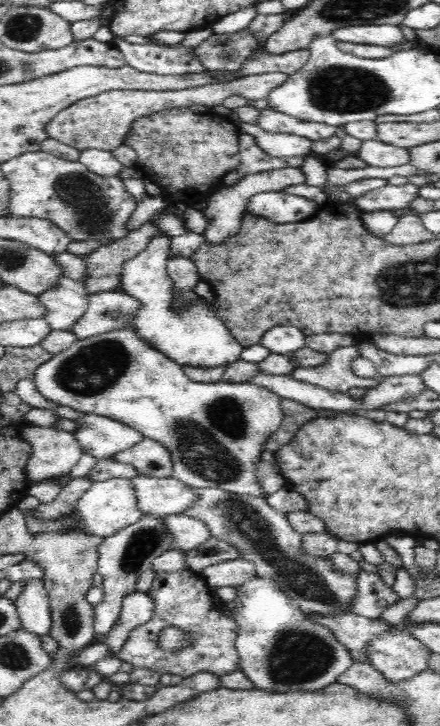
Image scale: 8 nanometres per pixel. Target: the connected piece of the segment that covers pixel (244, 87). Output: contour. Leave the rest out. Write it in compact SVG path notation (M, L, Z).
M268 72L266 74L252 74L242 76L218 84L204 84L196 88L184 90L108 90L96 96L77 100L69 108L62 110L46 126L49 138L76 148L78 151L88 148L112 151L124 145L126 136L132 130L132 124L138 118L145 118L168 110L168 108L188 108L191 104L205 105L209 111L218 112L226 97L242 95L248 100L264 100L267 94L288 80L289 75L283 72Z

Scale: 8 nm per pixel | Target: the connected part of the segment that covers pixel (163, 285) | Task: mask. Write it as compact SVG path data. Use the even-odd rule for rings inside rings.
M167 234L156 235L144 252L123 264L119 288L140 303L132 319L132 328L139 338L180 366L216 368L238 362L243 346L201 296L182 310L173 310L175 288L167 271L171 240Z

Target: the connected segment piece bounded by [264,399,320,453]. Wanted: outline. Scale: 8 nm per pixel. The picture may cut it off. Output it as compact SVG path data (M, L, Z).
M283 399L283 422L279 429L266 441L264 448L275 453L288 444L296 433L310 420L318 418L319 412L295 400Z

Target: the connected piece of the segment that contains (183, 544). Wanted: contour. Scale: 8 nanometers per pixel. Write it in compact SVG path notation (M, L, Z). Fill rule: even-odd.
M186 514L165 516L163 524L167 524L165 528L173 535L172 547L179 550L192 550L212 537L201 520Z

